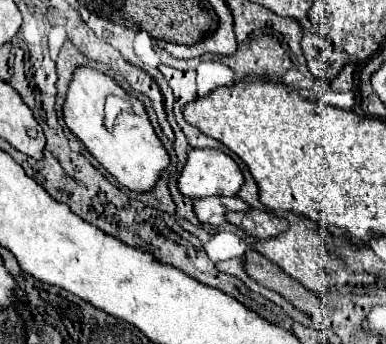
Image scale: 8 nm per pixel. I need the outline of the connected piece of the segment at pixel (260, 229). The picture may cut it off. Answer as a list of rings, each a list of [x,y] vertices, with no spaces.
[[[251,209],[249,213],[227,213],[225,219],[231,225],[239,227],[243,233],[261,241],[269,237],[277,237],[279,233],[289,229],[289,223],[285,219],[275,217],[267,211],[255,211],[255,209]]]

